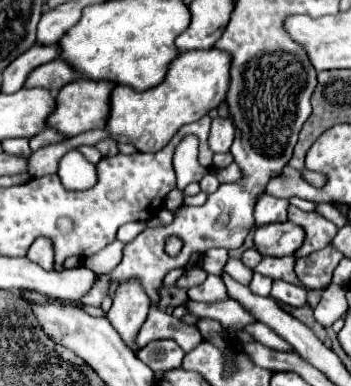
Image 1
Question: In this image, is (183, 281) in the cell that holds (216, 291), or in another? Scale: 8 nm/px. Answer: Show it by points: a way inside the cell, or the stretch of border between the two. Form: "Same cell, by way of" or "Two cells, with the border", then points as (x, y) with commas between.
Two cells, with the border (187, 289), (191, 289), (191, 287), (197, 287), (197, 285), (202, 285), (205, 282), (205, 279), (207, 279), (208, 274)

